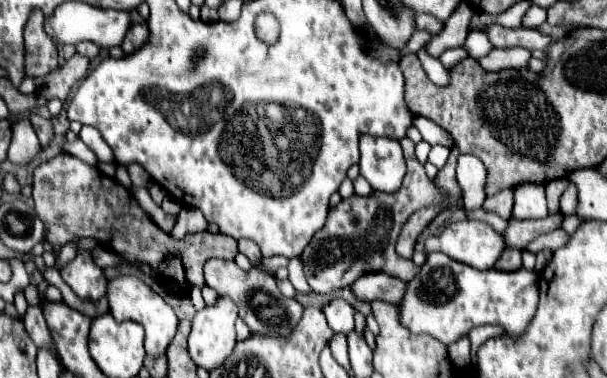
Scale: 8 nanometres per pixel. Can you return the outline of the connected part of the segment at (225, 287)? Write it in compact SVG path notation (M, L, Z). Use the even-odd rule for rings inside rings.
M209 259L205 263L205 283L217 291L219 297L229 297L239 307L239 317L251 329L251 335L271 335L277 333L281 337L289 337L295 325L301 319L303 307L295 299L287 299L275 285L275 279L263 271L251 269L249 273L241 271L235 261L225 259Z

